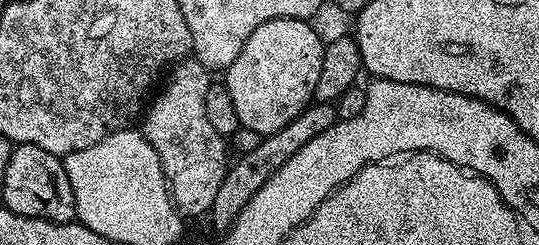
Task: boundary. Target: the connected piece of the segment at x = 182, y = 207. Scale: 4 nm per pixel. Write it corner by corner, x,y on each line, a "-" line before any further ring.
194,59
180,60
174,69
175,74
172,75
171,82
160,91
159,98
152,105
150,102
146,106
141,117
141,122
143,121
141,132
144,139
152,145
153,150
157,153
176,212
187,218
210,214
213,199
217,196
218,189
221,188
221,179
225,179
227,174
229,145
225,138
210,125
209,119
205,115
205,94
208,93
209,87
213,83
212,74
200,61

